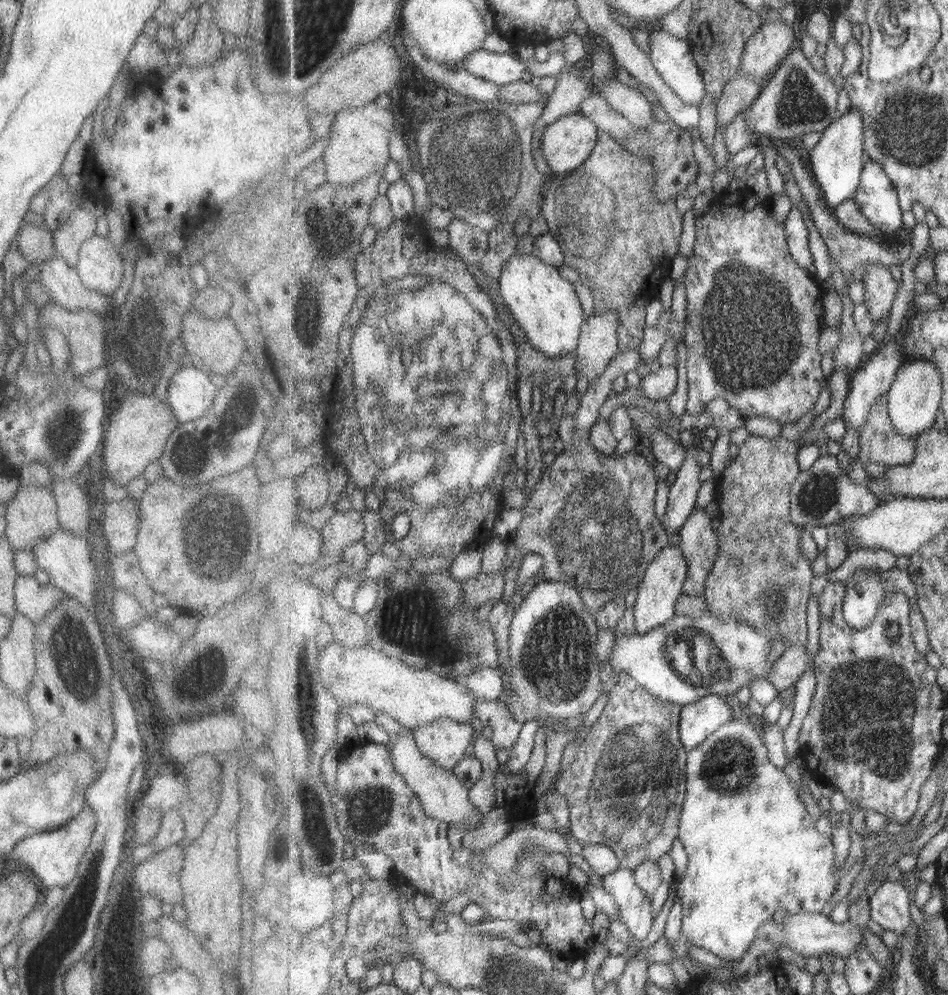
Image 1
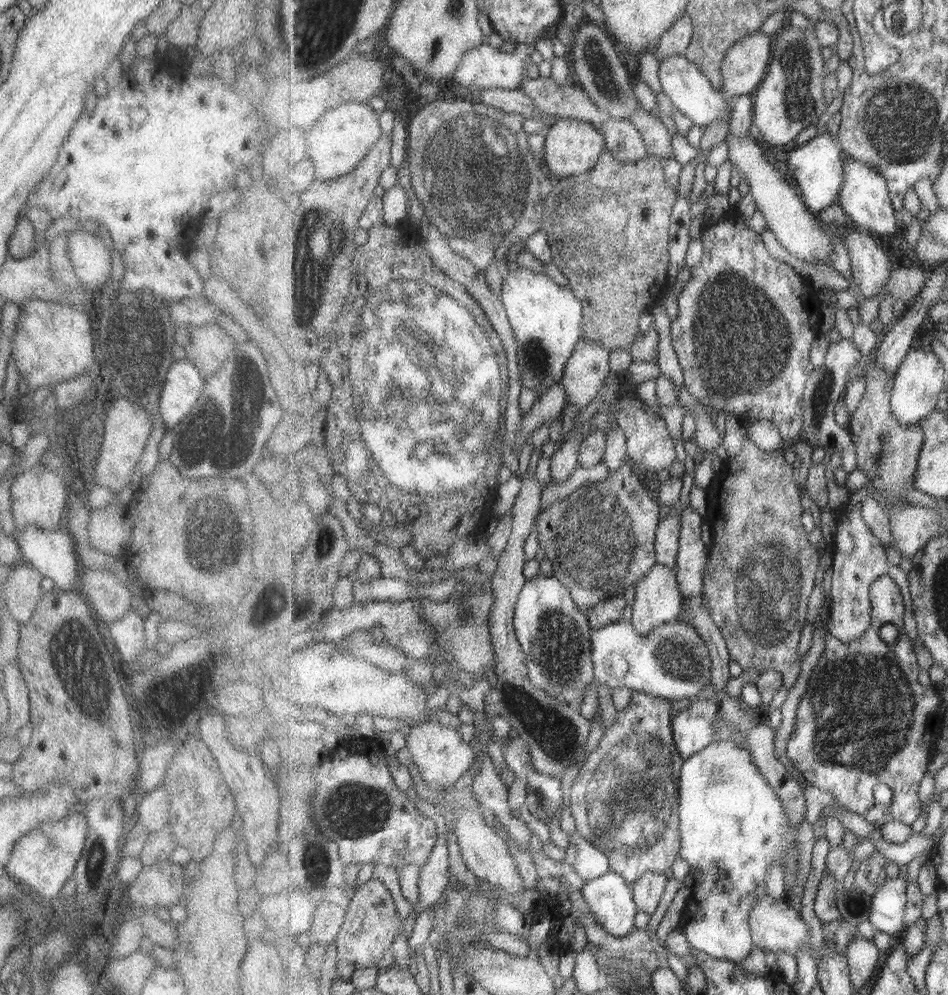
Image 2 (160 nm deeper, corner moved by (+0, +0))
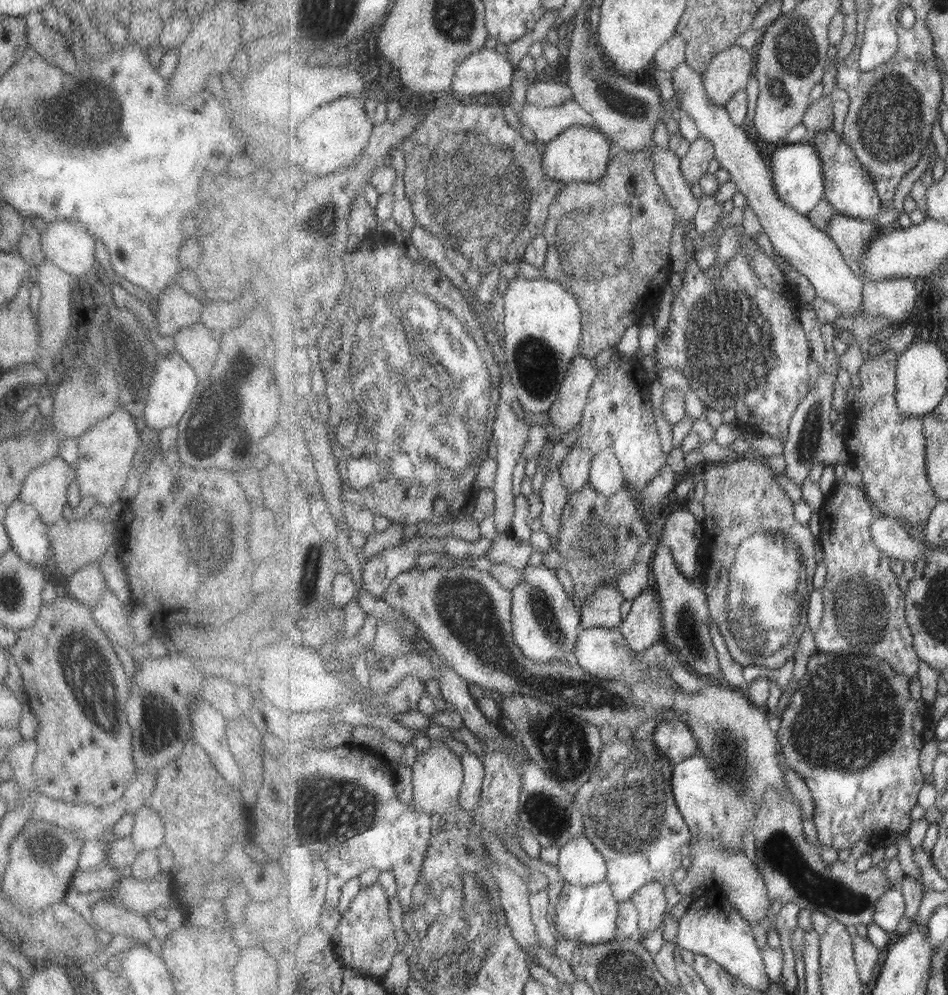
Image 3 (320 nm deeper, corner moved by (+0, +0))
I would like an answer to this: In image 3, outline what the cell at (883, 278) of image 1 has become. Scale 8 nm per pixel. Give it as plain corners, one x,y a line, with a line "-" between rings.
838,213
827,226
826,232
838,243
838,247
854,271
863,276
862,258
870,242
879,236
878,229
879,226
874,222

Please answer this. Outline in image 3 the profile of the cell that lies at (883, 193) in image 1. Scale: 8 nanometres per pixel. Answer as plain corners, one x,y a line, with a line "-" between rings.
832,130
819,133
815,137
805,138
804,142
812,144
817,149
819,157
823,159
823,175
827,178
826,200
837,213
876,223
879,214
883,212
883,202
879,199
879,191
875,189
875,180
858,160
850,144

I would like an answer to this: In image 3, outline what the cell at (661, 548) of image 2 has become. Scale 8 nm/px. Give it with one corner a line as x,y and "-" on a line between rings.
662,543
656,548
651,566
656,589
662,598
663,626
666,628
663,641
671,643
679,650
683,661
693,669
691,673
702,679
719,676
721,668
719,668
717,648
713,644
711,628
707,622
711,616
705,584
699,578
687,578
687,575
679,570
671,549

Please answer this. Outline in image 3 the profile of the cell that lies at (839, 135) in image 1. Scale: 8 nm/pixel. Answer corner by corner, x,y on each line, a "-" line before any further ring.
809,142
780,144
772,154
775,189
779,191
779,199
791,205
801,215
808,215
826,199
827,178
823,175
823,159
817,149

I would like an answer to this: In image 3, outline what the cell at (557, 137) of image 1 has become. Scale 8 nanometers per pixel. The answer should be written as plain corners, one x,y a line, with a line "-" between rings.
573,126
546,145
543,154
544,170
551,179
564,184
597,183
607,175
613,156
613,146
605,133
595,127

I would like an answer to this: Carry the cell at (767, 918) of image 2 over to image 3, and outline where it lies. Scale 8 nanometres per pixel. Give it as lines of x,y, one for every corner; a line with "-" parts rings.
697,839
692,840
687,846
688,851
692,851
692,863
687,869
688,875
680,884
677,890
681,897
693,895
693,892
703,882
707,890
718,887
721,892
727,894
732,905
739,910
747,922
759,924
767,918
767,908
771,906
768,899
768,888
763,873
756,868
754,860
750,860
744,853
736,853
731,849
726,849
717,839

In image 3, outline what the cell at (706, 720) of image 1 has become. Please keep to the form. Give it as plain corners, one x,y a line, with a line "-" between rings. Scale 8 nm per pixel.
664,721
656,725
652,733
658,751
679,764
698,752
698,742
683,721

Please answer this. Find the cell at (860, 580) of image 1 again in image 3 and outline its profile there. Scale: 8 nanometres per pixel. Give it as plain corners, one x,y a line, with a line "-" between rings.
839,482
827,495
821,513
821,534
819,543
824,552
826,580
822,588
825,612
819,631
814,635
816,653
825,655
865,655
879,661
891,663
895,671
911,682
918,679
921,660
915,651
915,634
906,619
906,593
899,588
897,576
891,570
891,557
883,552
874,540
872,529
874,520
873,504
862,487

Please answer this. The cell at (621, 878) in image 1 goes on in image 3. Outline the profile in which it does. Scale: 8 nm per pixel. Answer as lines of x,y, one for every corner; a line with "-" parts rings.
608,880
594,885
577,886
566,883
554,908
557,916
550,925
556,932
562,932
566,938
583,945
606,943
620,936
617,929
620,904
621,902
615,898
613,886

